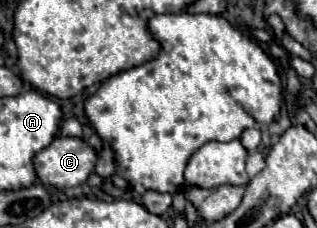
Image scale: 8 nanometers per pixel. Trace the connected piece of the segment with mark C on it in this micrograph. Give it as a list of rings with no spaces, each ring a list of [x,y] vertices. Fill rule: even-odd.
[[[56,136],[50,146],[42,148],[34,156],[34,170],[38,180],[44,186],[54,186],[54,188],[70,188],[84,184],[86,178],[94,172],[94,162],[96,162],[96,152],[82,142],[80,138],[66,138],[66,136]]]

